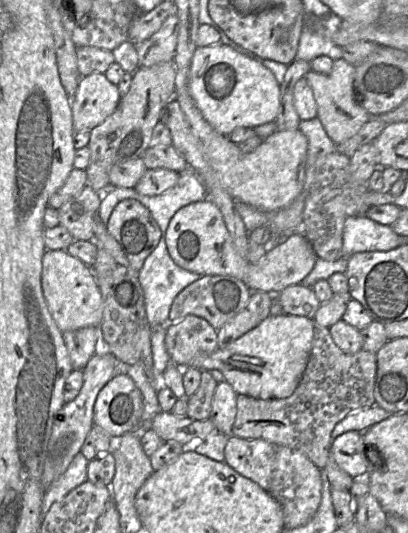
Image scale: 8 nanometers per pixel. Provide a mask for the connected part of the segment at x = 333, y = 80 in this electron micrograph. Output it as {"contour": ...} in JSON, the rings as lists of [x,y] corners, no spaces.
{"contour":[[[342,58],[334,60],[332,70],[327,75],[312,70],[305,75],[317,104],[317,118],[321,121],[329,138],[336,145],[354,136],[371,118],[371,115],[354,99],[354,76],[355,66]]]}

